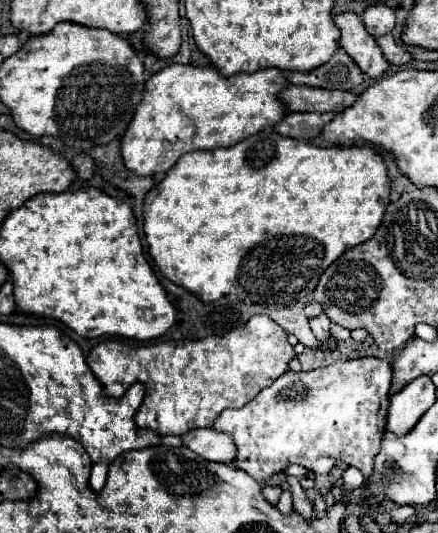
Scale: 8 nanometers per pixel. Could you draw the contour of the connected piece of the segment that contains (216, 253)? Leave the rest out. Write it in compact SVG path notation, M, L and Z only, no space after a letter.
M264 129L232 147L218 147L208 151L194 151L182 155L182 159L166 173L166 177L152 187L152 191L144 199L144 233L148 241L148 253L154 259L156 267L162 271L166 279L188 289L200 301L212 303L224 295L236 295L244 303L264 303L264 305L288 305L310 297L318 285L322 271L328 269L332 261L336 261L348 247L356 247L368 241L380 219L384 215L384 207L388 207L388 175L386 165L378 153L364 147L316 147L302 139L282 137L272 129Z

